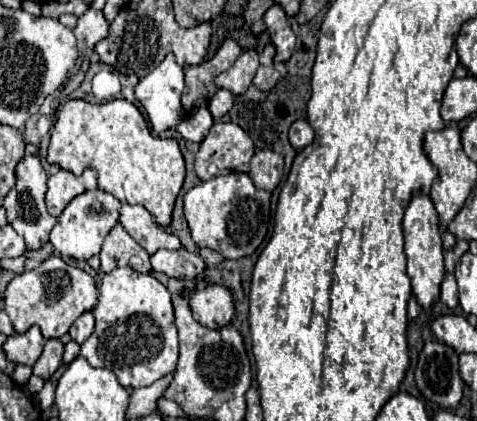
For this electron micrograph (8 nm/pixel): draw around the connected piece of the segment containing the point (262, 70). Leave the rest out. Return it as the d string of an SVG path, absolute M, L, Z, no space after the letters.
M271 64L271 66L259 66L259 70L257 70L257 74L255 74L255 78L253 78L253 86L255 88L259 88L261 92L269 92L275 84L277 84L277 80L281 78L281 76L285 76L285 66L283 64Z

